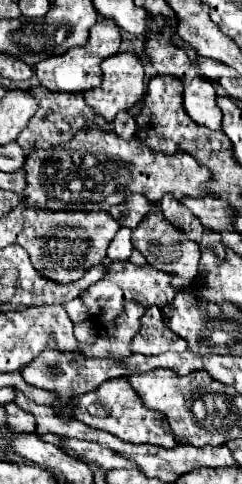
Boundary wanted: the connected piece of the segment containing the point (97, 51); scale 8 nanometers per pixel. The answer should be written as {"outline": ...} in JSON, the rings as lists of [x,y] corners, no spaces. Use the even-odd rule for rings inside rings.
{"outline":[[[101,19],[91,27],[89,31],[89,41],[83,47],[71,47],[71,51],[65,51],[63,55],[55,55],[51,59],[43,59],[35,65],[35,75],[39,83],[49,89],[49,91],[59,91],[59,93],[83,93],[101,83],[101,61],[115,55],[119,51],[121,43],[121,29],[117,27],[115,21],[111,19]]]}

